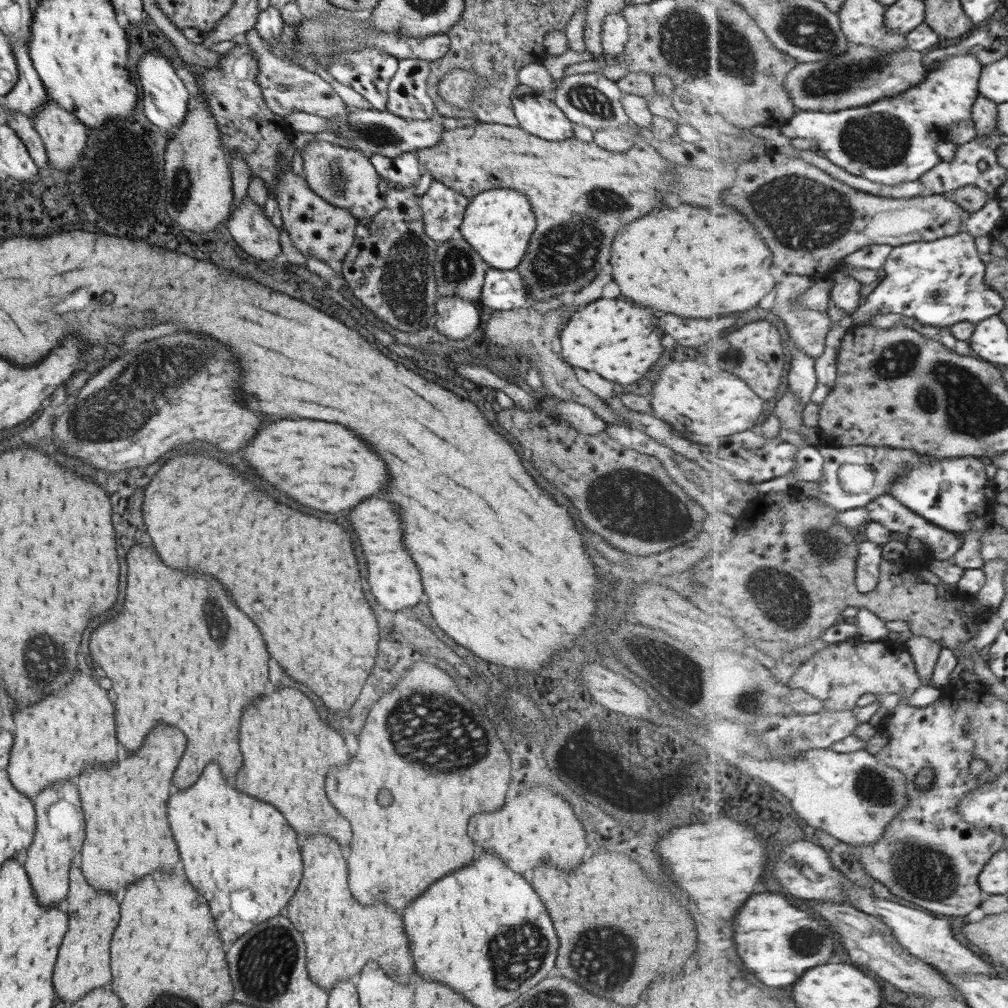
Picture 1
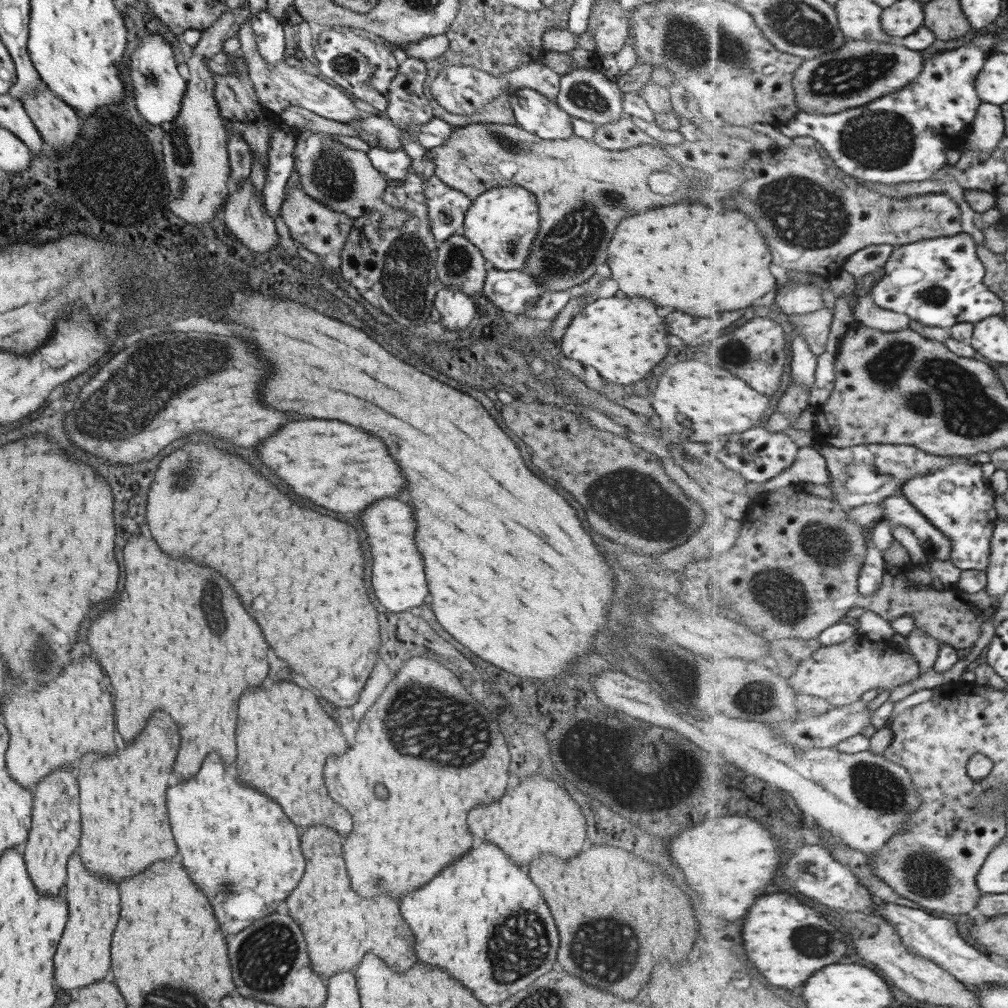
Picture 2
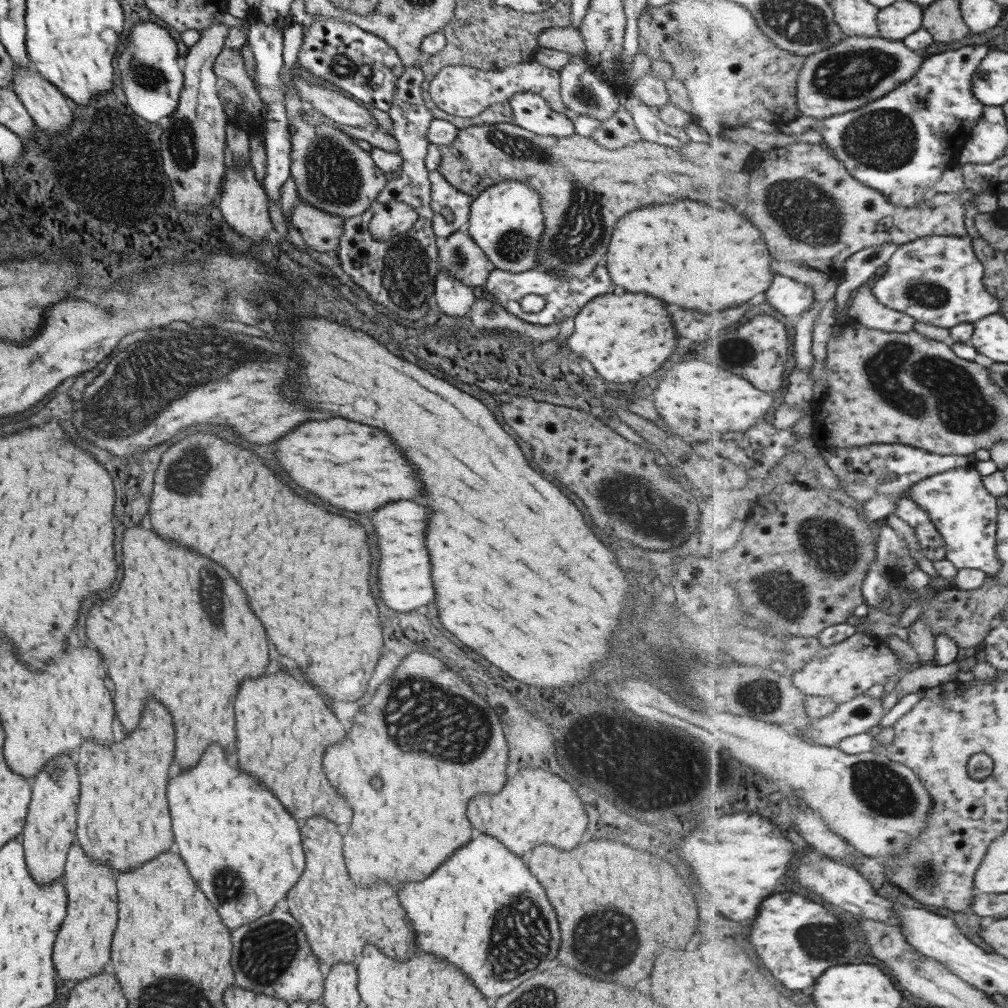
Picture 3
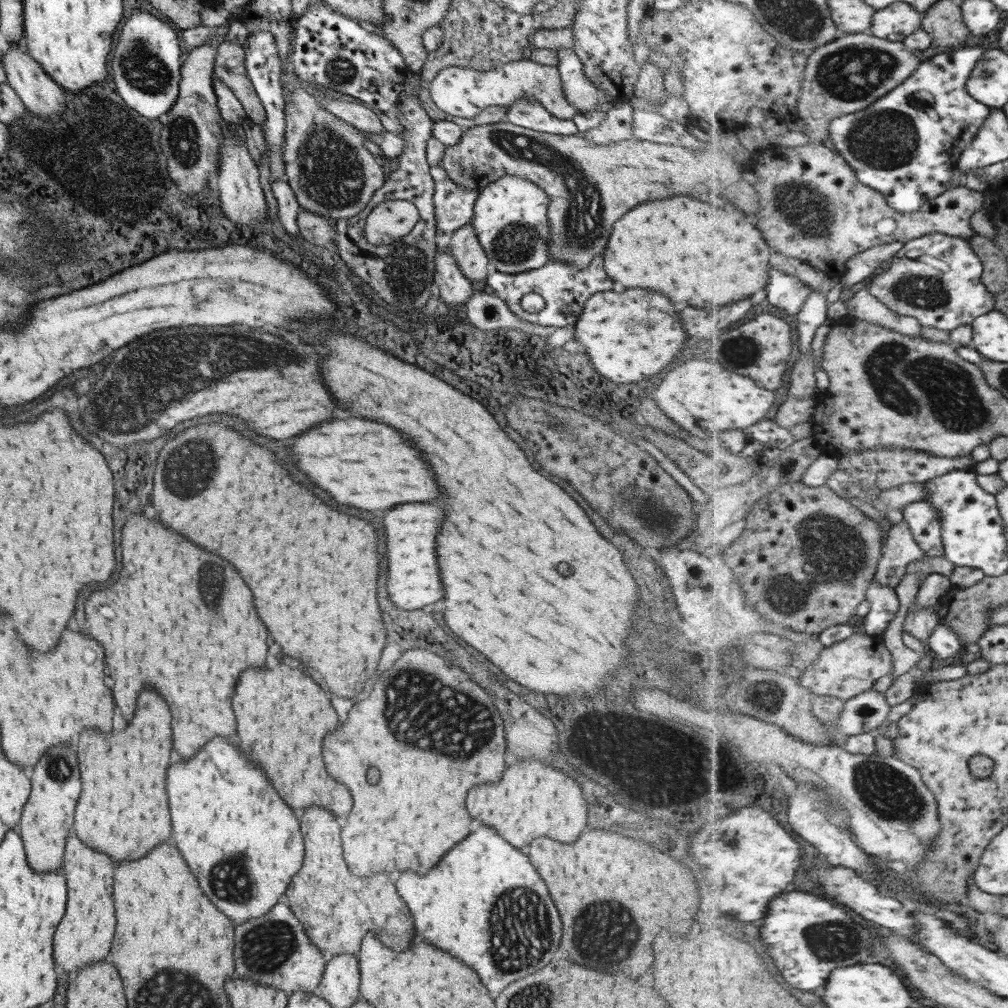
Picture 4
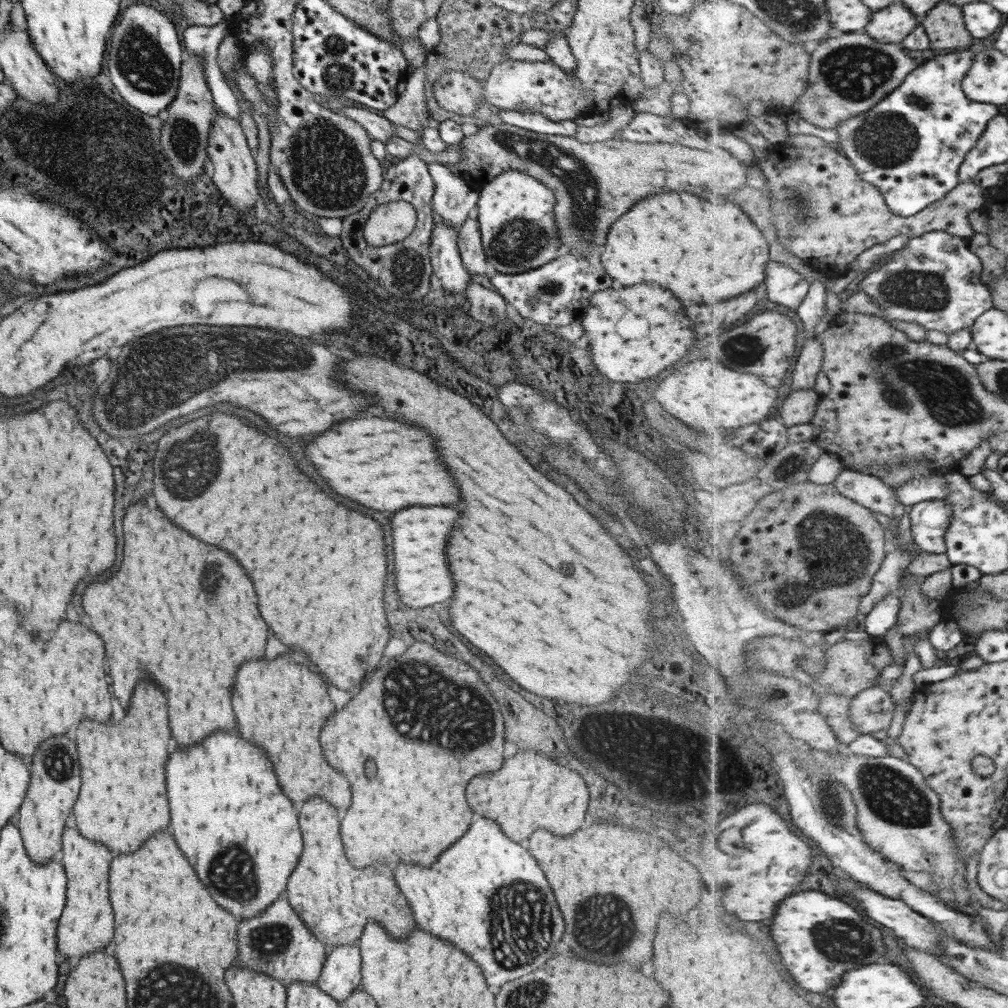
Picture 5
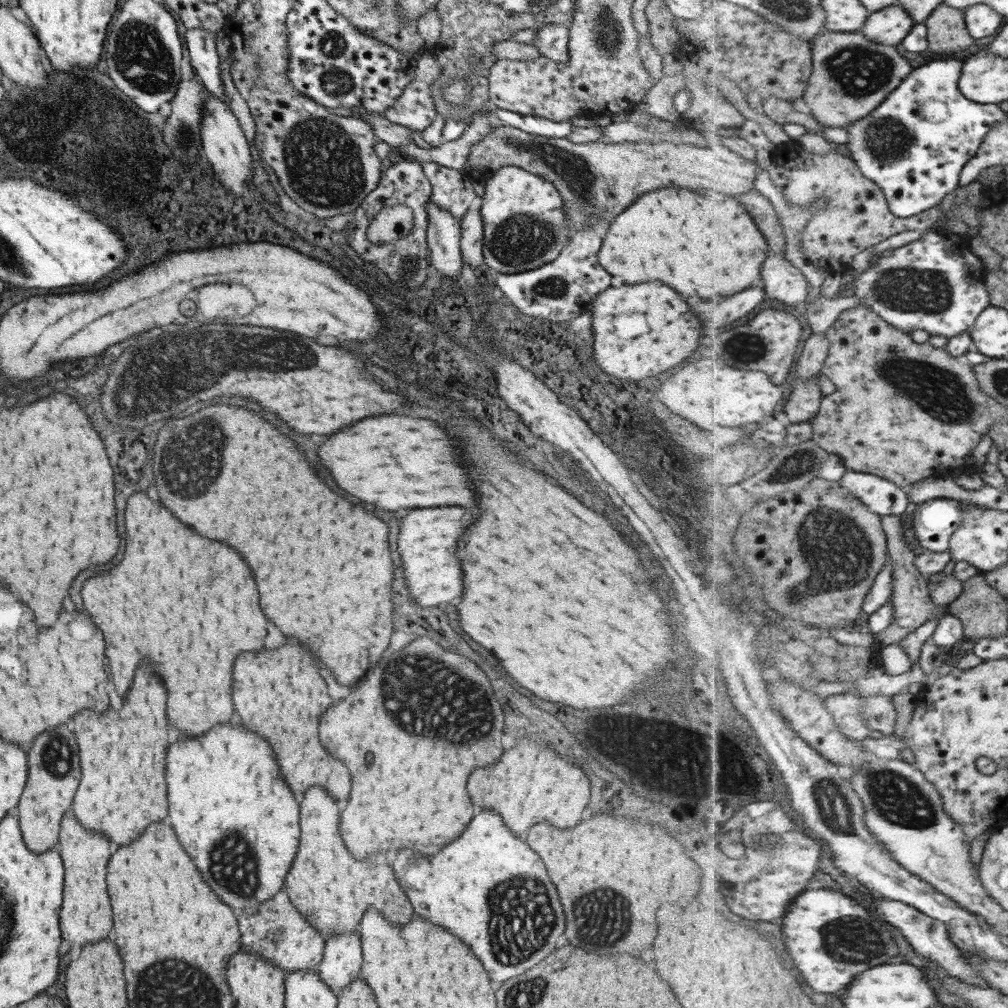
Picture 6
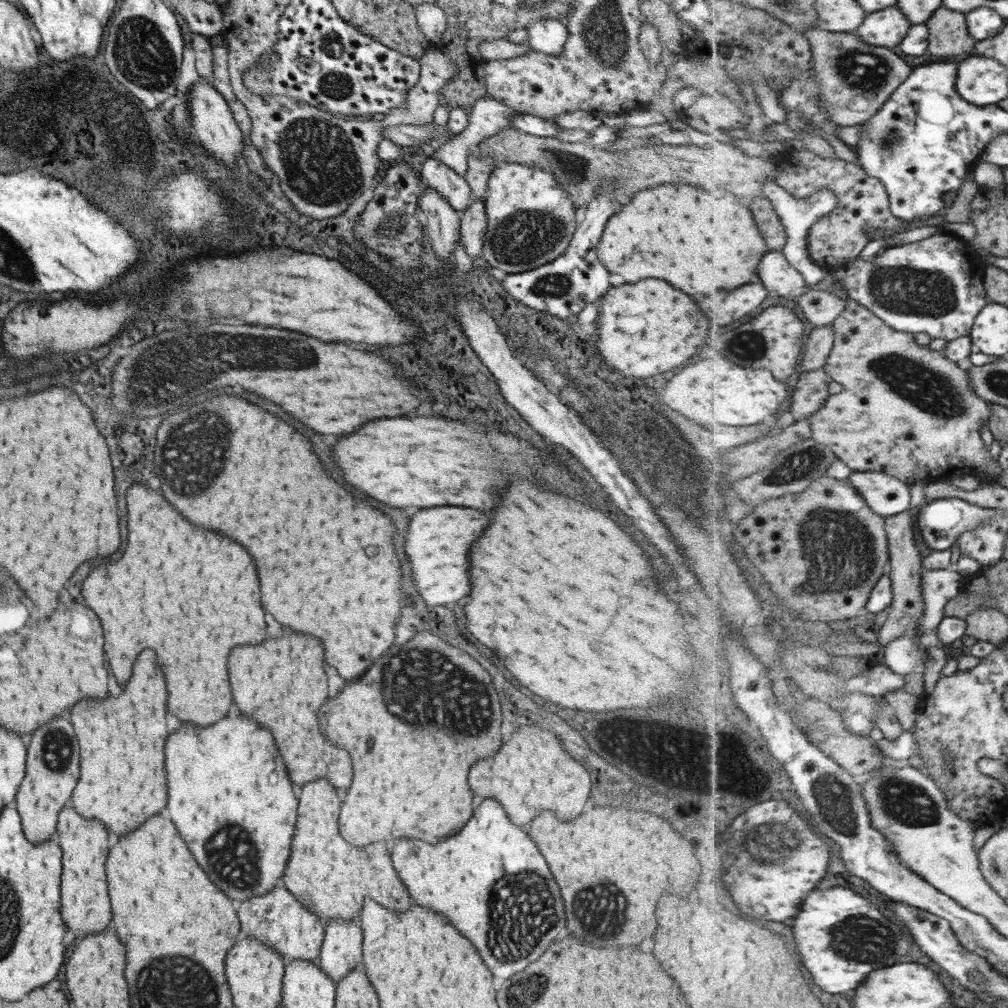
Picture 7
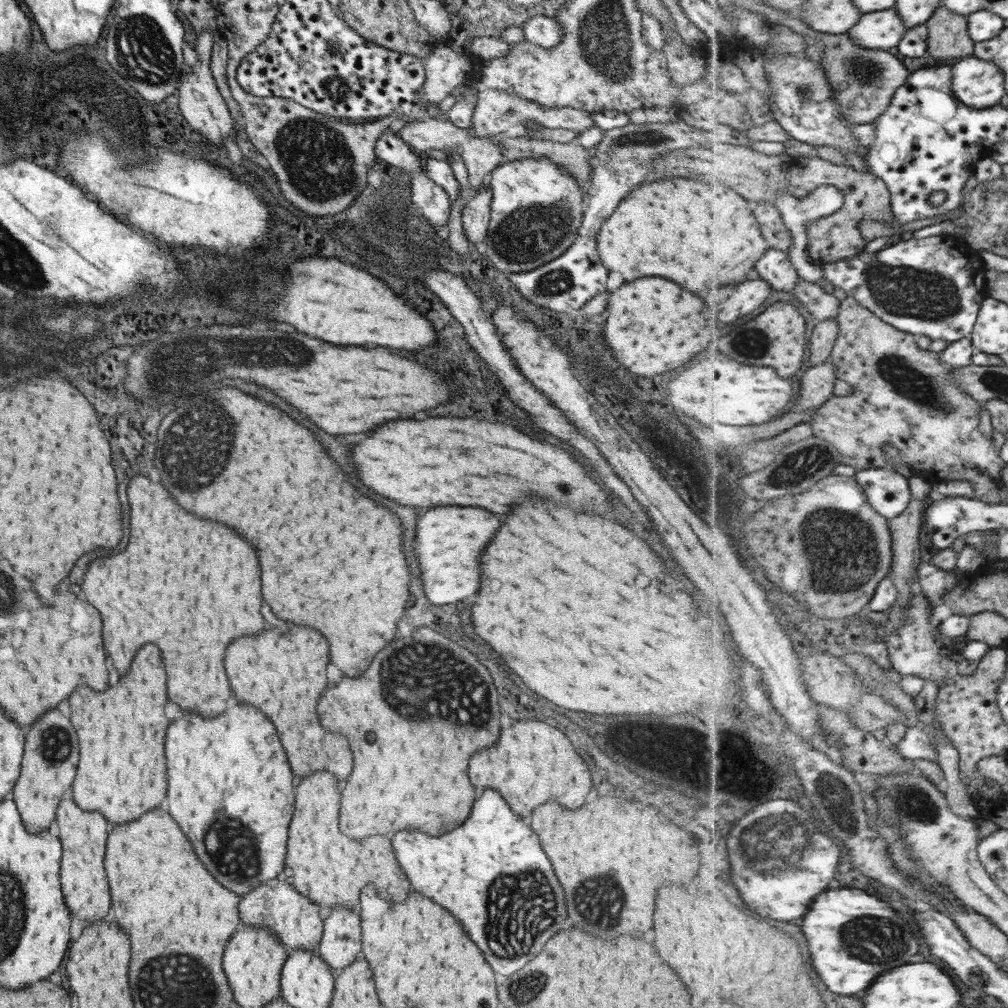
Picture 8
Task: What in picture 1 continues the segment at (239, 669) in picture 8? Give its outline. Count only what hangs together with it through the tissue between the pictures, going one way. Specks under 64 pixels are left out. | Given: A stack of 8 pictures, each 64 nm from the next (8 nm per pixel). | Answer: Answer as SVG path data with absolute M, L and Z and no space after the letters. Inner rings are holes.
M286 686L250 704L242 712L238 742L244 764L236 786L242 792L274 804L300 836L328 834L348 846L352 838L350 822L330 804L324 792L328 768L348 760L348 748L340 732L320 718L318 708L306 694Z

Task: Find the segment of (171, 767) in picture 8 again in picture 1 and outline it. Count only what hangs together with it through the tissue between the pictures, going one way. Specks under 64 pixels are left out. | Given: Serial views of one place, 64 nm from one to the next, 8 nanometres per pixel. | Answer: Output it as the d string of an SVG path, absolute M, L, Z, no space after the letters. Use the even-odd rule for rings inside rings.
M216 762L204 768L194 786L170 796L168 822L190 884L218 912L212 916L224 942L234 942L254 925L280 915L294 897L302 878L296 832L274 806L232 788Z

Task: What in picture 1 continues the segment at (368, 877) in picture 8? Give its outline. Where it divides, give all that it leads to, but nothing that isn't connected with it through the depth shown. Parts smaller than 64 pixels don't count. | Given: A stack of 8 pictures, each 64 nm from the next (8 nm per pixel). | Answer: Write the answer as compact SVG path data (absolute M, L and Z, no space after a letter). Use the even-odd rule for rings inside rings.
M320 834L308 836L304 840L302 858L304 858L304 876L294 897L288 901L287 917L302 933L306 947L306 971L310 979L324 990L330 991L336 983L344 979L354 979L362 970L362 966L366 964L366 960L370 958L370 960L376 960L396 982L410 980L410 976L414 974L414 958L412 958L412 952L408 950L408 936L406 936L400 914L394 912L394 908L386 904L362 906L360 902L354 900L352 892L348 890L346 862L342 858L342 850L338 842L334 842L330 836L320 836Z

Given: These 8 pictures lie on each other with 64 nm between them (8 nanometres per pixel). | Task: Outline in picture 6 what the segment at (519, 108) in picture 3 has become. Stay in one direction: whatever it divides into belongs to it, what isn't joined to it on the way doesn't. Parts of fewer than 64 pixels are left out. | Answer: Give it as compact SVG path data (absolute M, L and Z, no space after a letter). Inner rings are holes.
M503 108L496 109L495 113L502 120L504 126L512 126L528 132L528 134L548 138L564 138L574 130L574 126L569 121L554 122L546 117L518 114L518 112L510 112Z

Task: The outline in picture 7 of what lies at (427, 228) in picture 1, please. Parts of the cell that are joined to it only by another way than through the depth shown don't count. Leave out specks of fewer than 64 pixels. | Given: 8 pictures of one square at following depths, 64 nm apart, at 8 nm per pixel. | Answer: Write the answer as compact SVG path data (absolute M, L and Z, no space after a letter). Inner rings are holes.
M428 158L422 164L420 176L427 185L436 189L455 211L466 209L474 200L472 190L465 178L458 176L448 165L436 158Z

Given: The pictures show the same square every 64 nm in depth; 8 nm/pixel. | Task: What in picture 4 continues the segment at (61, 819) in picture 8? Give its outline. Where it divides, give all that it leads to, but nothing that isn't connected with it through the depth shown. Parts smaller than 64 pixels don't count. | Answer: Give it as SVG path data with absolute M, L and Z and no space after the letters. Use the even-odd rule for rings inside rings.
M74 831L66 839L62 873L66 877L67 903L62 922L54 936L54 958L66 972L78 972L84 964L100 960L108 954L114 940L114 900L112 874L114 862L102 852L88 848Z

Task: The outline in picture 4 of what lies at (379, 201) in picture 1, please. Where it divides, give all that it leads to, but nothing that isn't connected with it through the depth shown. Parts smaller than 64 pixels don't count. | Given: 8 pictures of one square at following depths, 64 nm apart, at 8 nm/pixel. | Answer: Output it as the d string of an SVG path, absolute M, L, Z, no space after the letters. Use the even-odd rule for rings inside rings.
M299 83L290 94L283 89L284 100L284 179L290 184L301 210L330 219L350 218L362 212L370 198L385 182L382 167L366 148L363 131L326 110Z

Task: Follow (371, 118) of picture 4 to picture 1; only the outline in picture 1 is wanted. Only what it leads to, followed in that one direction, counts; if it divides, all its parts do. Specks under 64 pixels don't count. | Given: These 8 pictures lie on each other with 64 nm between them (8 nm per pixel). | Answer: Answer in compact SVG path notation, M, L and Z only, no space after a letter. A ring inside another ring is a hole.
M256 29L245 32L245 42L248 48L254 52L258 60L258 84L264 96L266 106L282 116L288 116L292 112L308 112L324 118L334 118L334 116L346 116L351 108L344 99L332 89L332 85L319 77L317 73L308 67L296 65L289 60L282 60L278 56L270 53L264 40Z

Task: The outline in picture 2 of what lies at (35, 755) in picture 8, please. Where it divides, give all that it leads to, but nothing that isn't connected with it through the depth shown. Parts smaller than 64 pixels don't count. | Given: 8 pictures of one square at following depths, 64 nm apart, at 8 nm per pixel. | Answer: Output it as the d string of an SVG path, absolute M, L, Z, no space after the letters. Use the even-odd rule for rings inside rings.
M72 767L58 768L34 790L30 833L21 850L28 874L40 894L64 893L68 859L80 846L80 810L78 810L78 782L72 776Z

